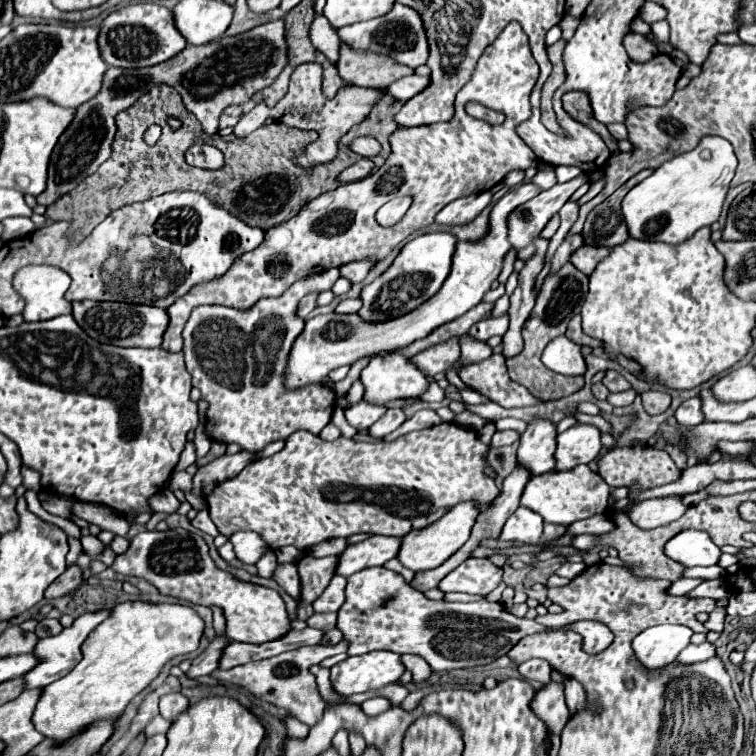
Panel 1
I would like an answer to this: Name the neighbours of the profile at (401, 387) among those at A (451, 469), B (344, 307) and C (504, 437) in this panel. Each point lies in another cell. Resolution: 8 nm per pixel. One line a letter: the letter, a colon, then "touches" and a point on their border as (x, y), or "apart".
A: apart
B: apart
C: apart

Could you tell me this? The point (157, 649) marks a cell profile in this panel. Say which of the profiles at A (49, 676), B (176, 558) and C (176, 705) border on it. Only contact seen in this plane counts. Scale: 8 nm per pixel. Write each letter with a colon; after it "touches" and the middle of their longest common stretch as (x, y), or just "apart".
A: touches (81, 651)
B: touches (182, 601)
C: apart

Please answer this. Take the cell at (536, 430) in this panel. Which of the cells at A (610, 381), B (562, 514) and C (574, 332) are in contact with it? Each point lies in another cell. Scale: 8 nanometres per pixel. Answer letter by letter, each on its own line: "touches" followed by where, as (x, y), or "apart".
A: apart
B: touches (542, 474)
C: apart

